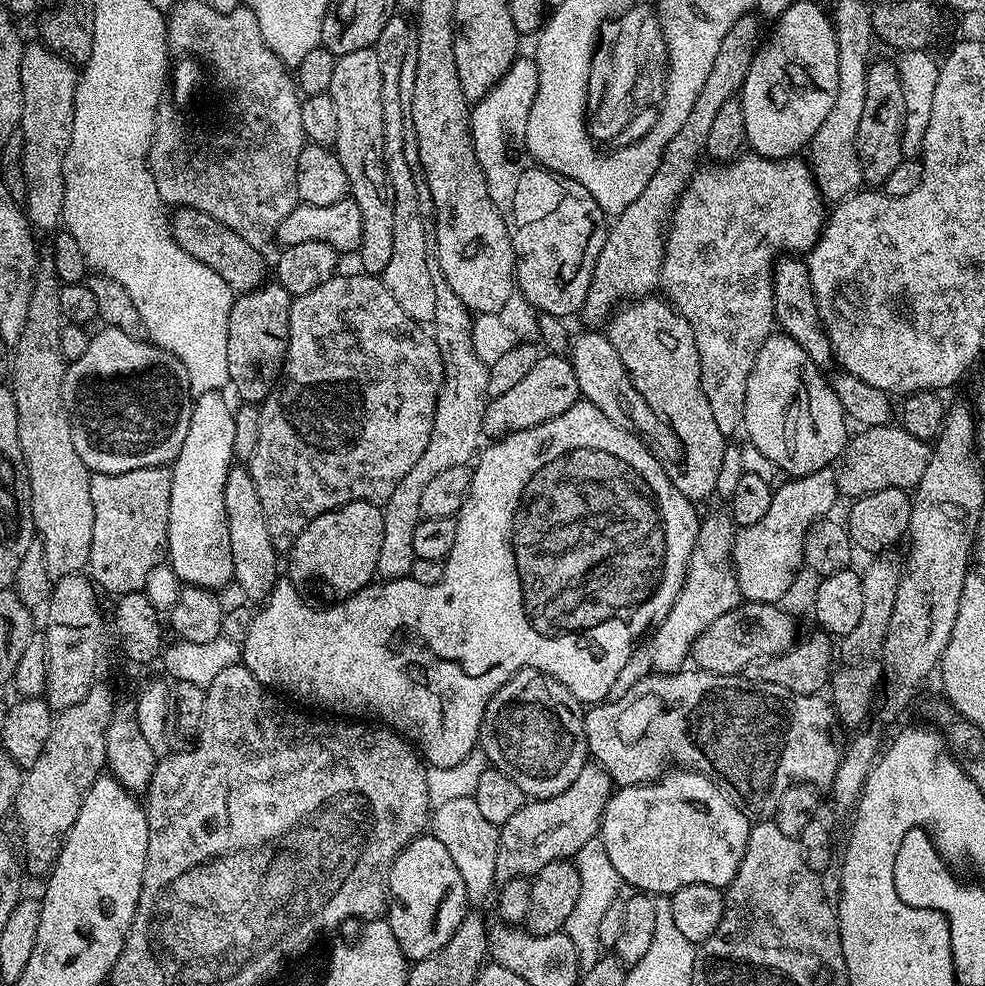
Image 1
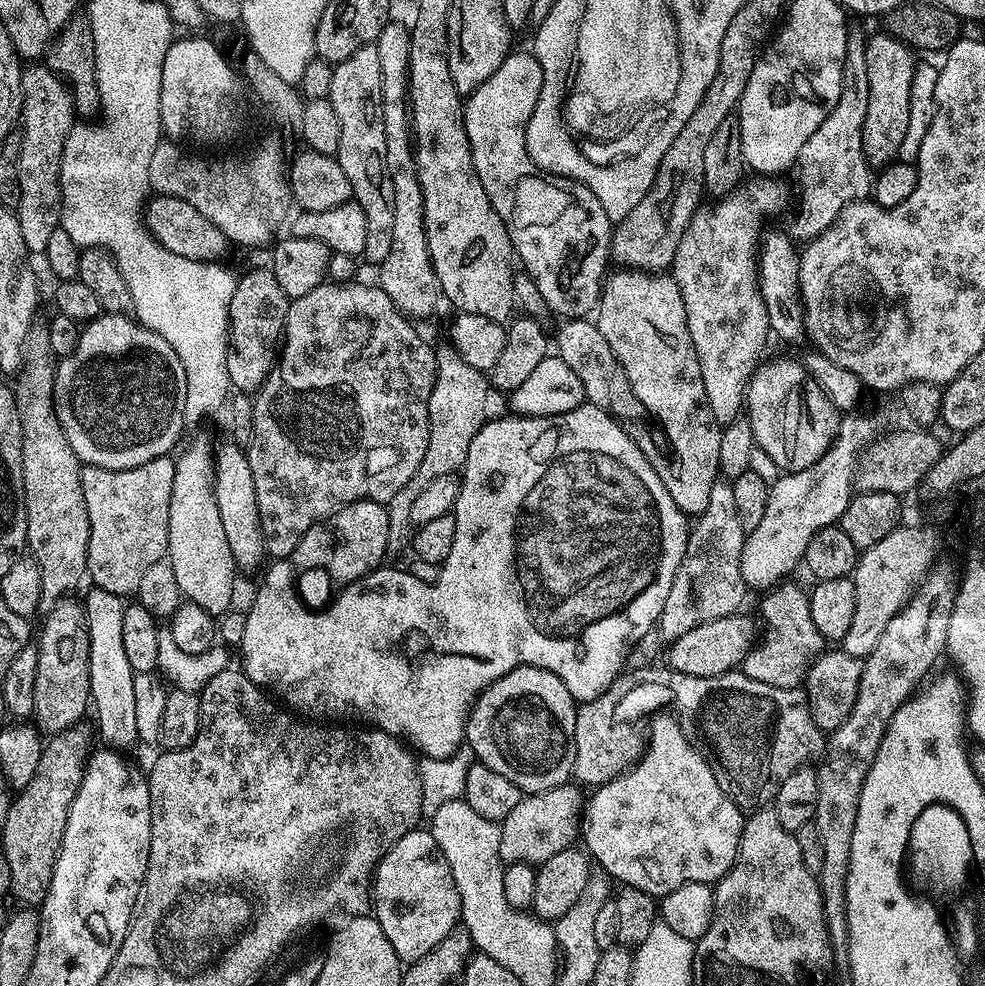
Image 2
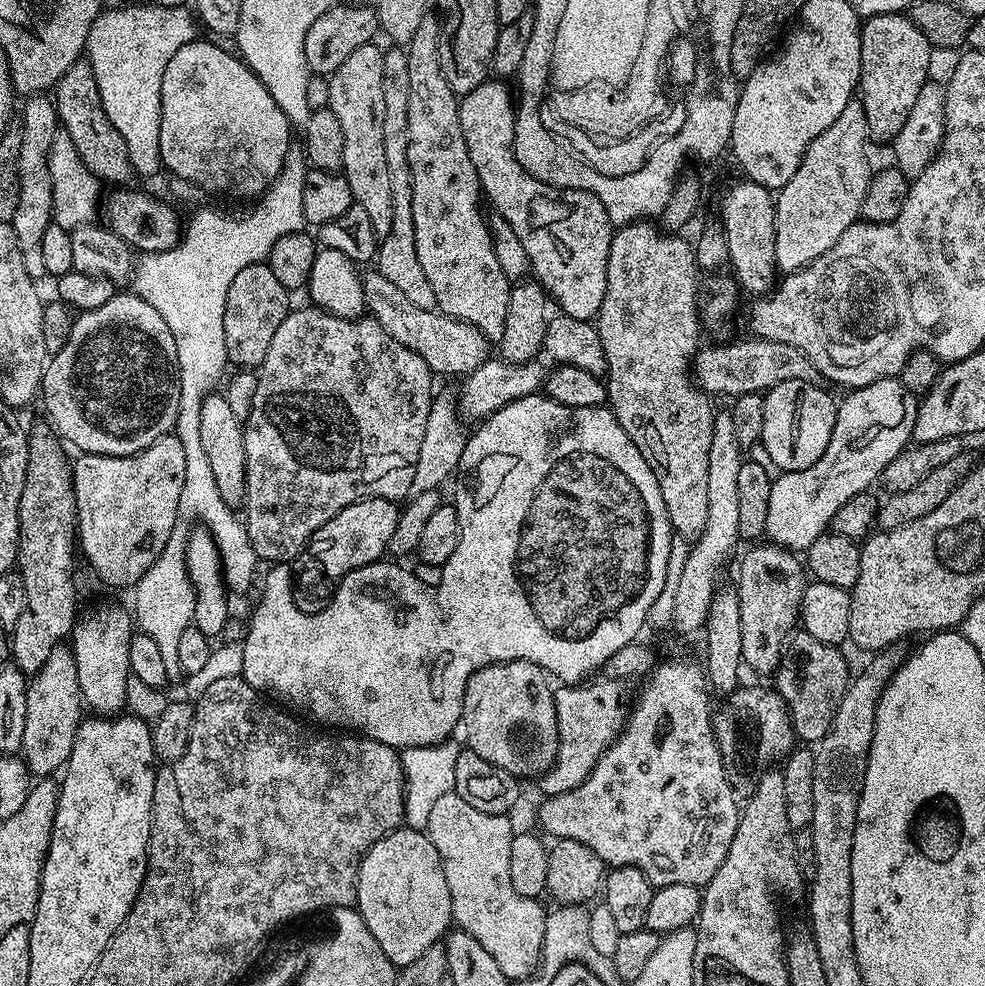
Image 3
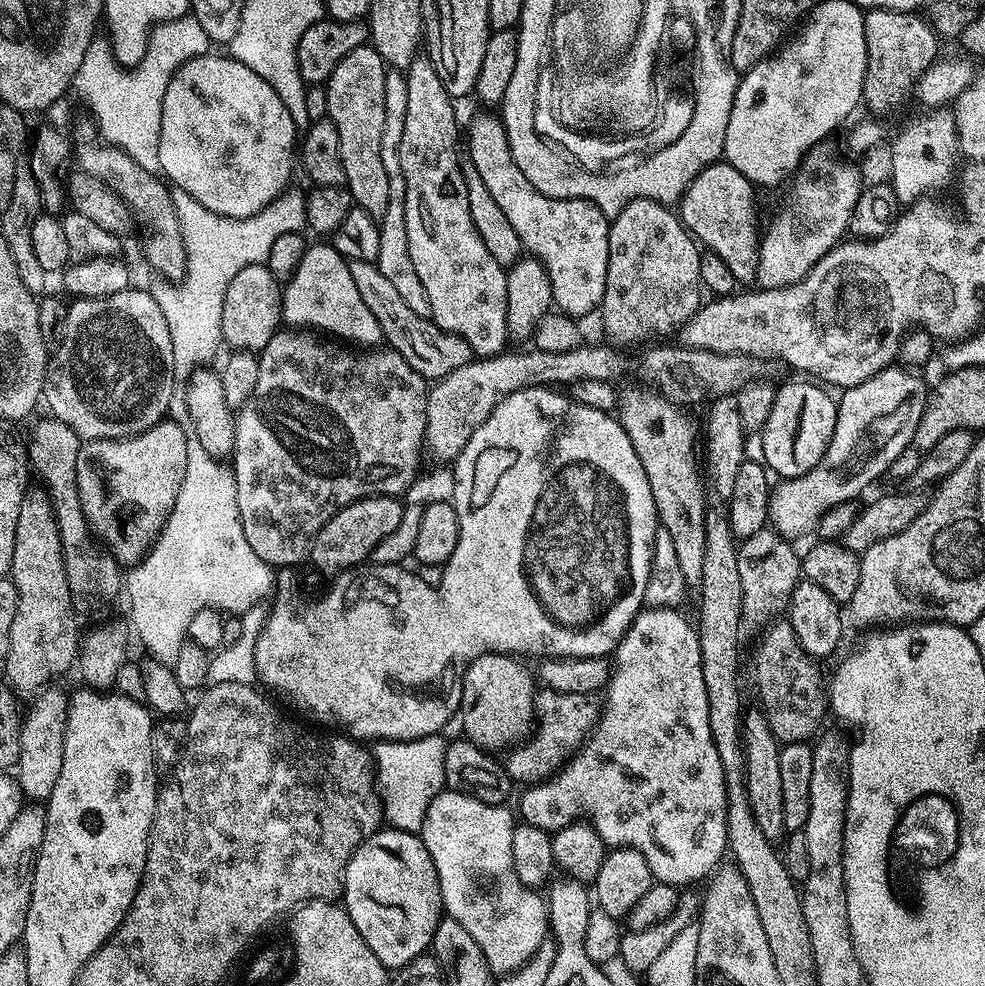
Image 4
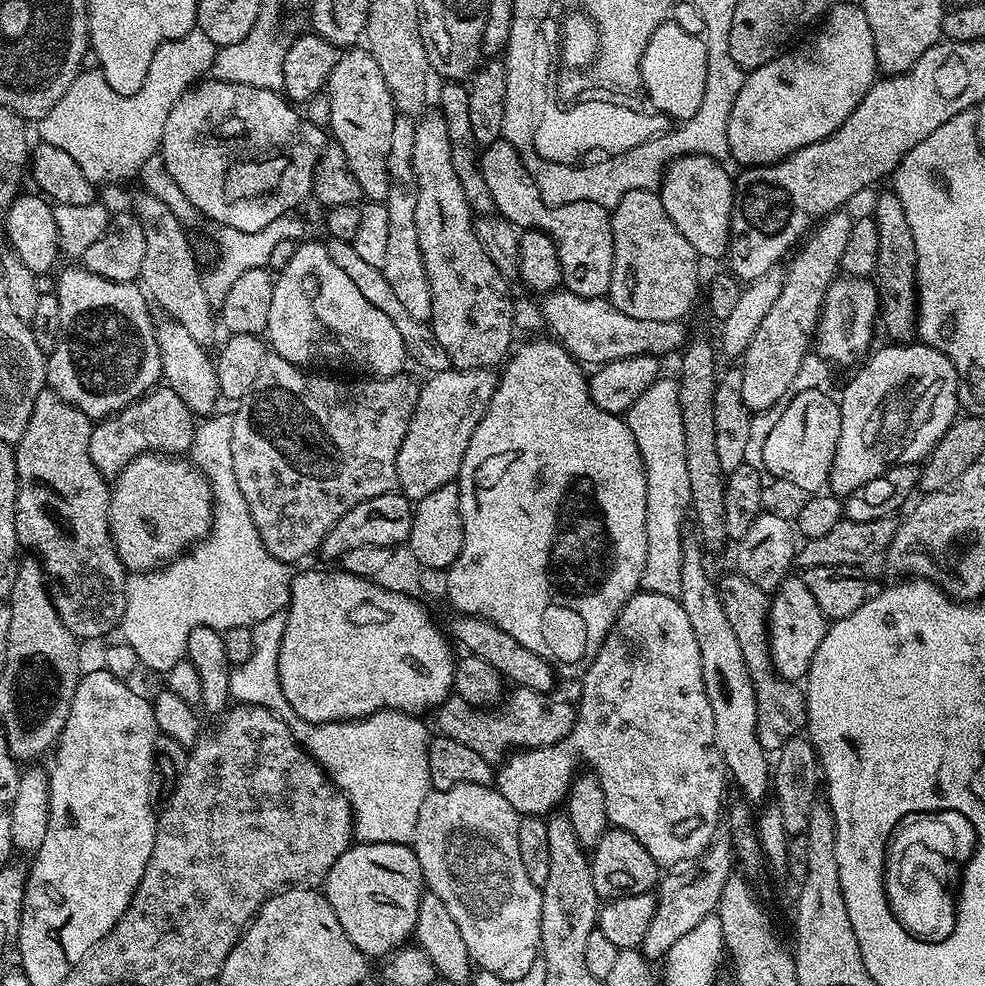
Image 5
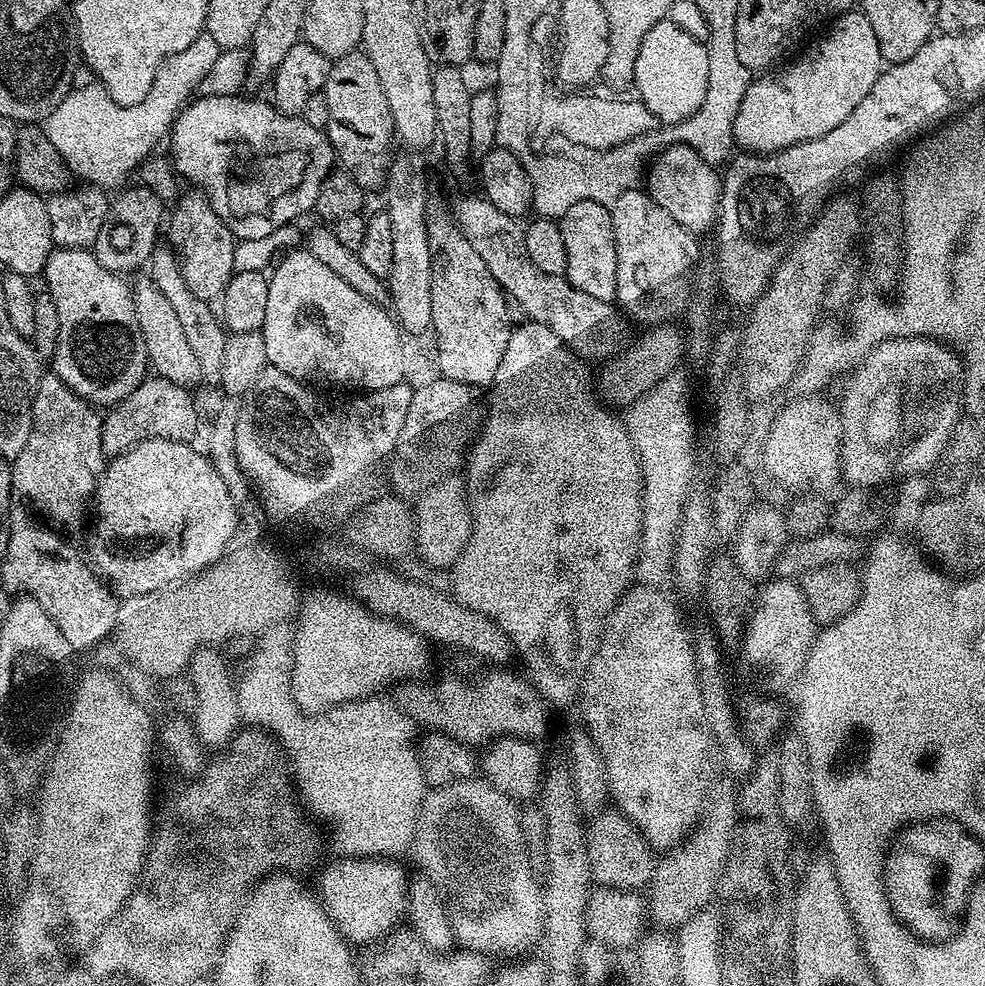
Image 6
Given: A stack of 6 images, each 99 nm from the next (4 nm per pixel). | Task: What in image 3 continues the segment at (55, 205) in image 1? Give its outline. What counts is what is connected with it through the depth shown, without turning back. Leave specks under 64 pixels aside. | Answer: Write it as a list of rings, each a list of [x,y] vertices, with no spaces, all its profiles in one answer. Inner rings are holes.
[[[37,94],[23,101],[24,113],[19,113],[18,123],[21,127],[22,146],[18,150],[18,207],[11,218],[14,238],[18,238],[18,250],[22,250],[22,263],[26,265],[26,274],[40,282],[45,279],[46,265],[42,258],[42,237],[46,226],[52,223],[52,183],[48,155],[54,138],[58,135],[60,118],[56,115],[53,97],[48,94]]]

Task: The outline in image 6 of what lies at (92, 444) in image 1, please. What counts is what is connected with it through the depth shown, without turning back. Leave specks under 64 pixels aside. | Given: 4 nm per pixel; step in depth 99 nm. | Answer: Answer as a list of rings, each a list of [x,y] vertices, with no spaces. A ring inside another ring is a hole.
[[[56,248],[49,256],[42,273],[46,291],[58,306],[58,326],[60,337],[56,355],[50,364],[54,375],[72,392],[93,405],[111,406],[119,404],[149,375],[150,365],[146,342],[142,338],[142,326],[138,326],[138,314],[134,310],[131,287],[123,284],[115,272],[106,270],[102,262],[91,251],[82,248]]]

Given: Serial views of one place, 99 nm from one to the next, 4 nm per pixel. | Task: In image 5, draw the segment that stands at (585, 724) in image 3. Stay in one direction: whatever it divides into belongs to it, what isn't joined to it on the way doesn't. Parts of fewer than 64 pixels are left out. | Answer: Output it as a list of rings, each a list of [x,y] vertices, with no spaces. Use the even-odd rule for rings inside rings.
[[[517,687],[514,692],[512,697],[507,697],[508,704],[506,700],[506,703],[491,710],[484,706],[474,706],[461,696],[449,695],[435,713],[436,724],[440,727],[437,729],[452,740],[462,742],[462,746],[482,754],[486,762],[496,766],[505,759],[511,748],[523,750],[557,744],[576,723],[576,708],[564,700],[555,700],[555,695],[521,687]]]

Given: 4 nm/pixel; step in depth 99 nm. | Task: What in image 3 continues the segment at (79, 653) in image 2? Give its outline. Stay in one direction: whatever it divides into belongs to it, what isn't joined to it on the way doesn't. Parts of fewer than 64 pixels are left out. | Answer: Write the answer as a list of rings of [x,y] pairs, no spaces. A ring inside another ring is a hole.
[[[61,646],[46,658],[46,666],[29,679],[26,694],[26,730],[22,734],[22,758],[33,777],[48,778],[59,773],[74,750],[74,738],[82,719],[82,697],[78,686],[78,666],[71,647]]]

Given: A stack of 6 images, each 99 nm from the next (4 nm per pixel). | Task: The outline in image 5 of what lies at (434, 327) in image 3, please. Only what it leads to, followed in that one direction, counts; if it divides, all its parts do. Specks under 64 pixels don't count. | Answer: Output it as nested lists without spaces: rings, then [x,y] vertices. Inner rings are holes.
[[[331,238],[327,241],[327,246],[334,266],[341,268],[351,278],[354,286],[358,286],[362,298],[366,298],[366,302],[371,302],[373,306],[378,306],[378,310],[382,310],[382,314],[386,314],[390,318],[390,322],[394,322],[394,326],[398,326],[398,334],[402,334],[402,342],[404,348],[408,351],[409,357],[413,361],[416,359],[422,367],[427,369],[427,373],[435,374],[449,371],[450,361],[446,350],[442,350],[442,346],[432,336],[429,325],[425,321],[410,318],[410,314],[406,314],[406,310],[402,310],[398,298],[394,298],[394,290],[390,290],[390,282],[386,282],[383,271],[374,266],[369,266],[358,255],[358,250],[354,250],[354,246],[347,240]]]

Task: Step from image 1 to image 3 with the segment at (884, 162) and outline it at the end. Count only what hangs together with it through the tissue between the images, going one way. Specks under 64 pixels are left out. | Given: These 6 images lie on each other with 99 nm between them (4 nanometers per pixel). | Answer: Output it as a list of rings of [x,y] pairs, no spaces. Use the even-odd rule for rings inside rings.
[[[899,12],[878,14],[867,17],[861,23],[858,98],[866,114],[868,135],[873,141],[891,142],[895,140],[898,130],[902,130],[906,114],[910,114],[910,109],[914,107],[914,101],[918,99],[922,86],[929,83],[928,71],[932,68],[932,55],[934,55],[932,43],[926,38],[926,34],[922,34],[922,30],[918,30],[918,26],[914,26],[914,22],[907,15]]]

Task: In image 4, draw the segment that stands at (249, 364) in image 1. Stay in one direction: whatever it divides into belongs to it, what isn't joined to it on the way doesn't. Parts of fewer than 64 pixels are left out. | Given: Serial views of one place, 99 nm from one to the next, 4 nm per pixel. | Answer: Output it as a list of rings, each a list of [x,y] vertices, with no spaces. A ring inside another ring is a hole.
[[[267,263],[251,264],[246,266],[246,270],[238,270],[238,274],[230,278],[230,286],[226,286],[226,298],[222,302],[220,334],[223,343],[238,352],[259,354],[266,342],[270,342],[270,338],[274,338],[281,327],[281,299],[281,281],[270,274]]]

